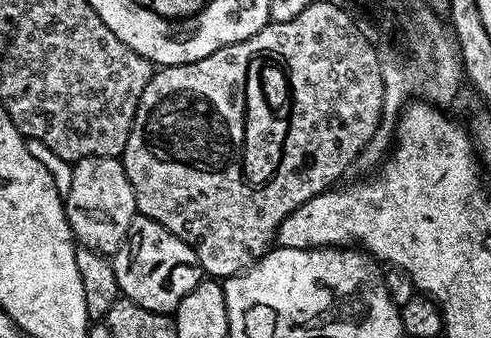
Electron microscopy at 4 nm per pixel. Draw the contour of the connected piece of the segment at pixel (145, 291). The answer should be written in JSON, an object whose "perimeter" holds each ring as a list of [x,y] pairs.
{"perimeter":[[[143,216],[132,219],[128,235],[124,237],[124,243],[116,249],[112,258],[112,267],[118,276],[121,295],[127,301],[136,302],[142,308],[159,314],[175,311],[176,305],[202,280],[200,261],[196,253],[182,240],[178,240],[178,236],[174,236],[166,228],[162,228],[162,224]]]}

